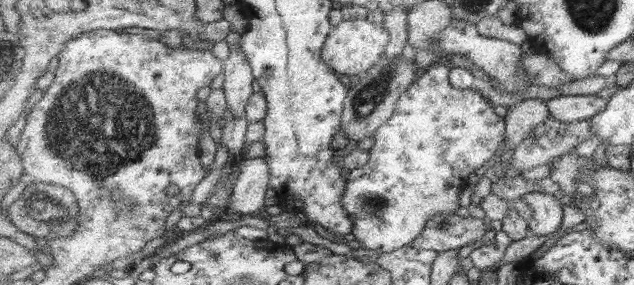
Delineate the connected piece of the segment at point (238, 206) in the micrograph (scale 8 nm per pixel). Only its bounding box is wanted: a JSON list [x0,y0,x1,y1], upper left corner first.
[227,157,271,216]

